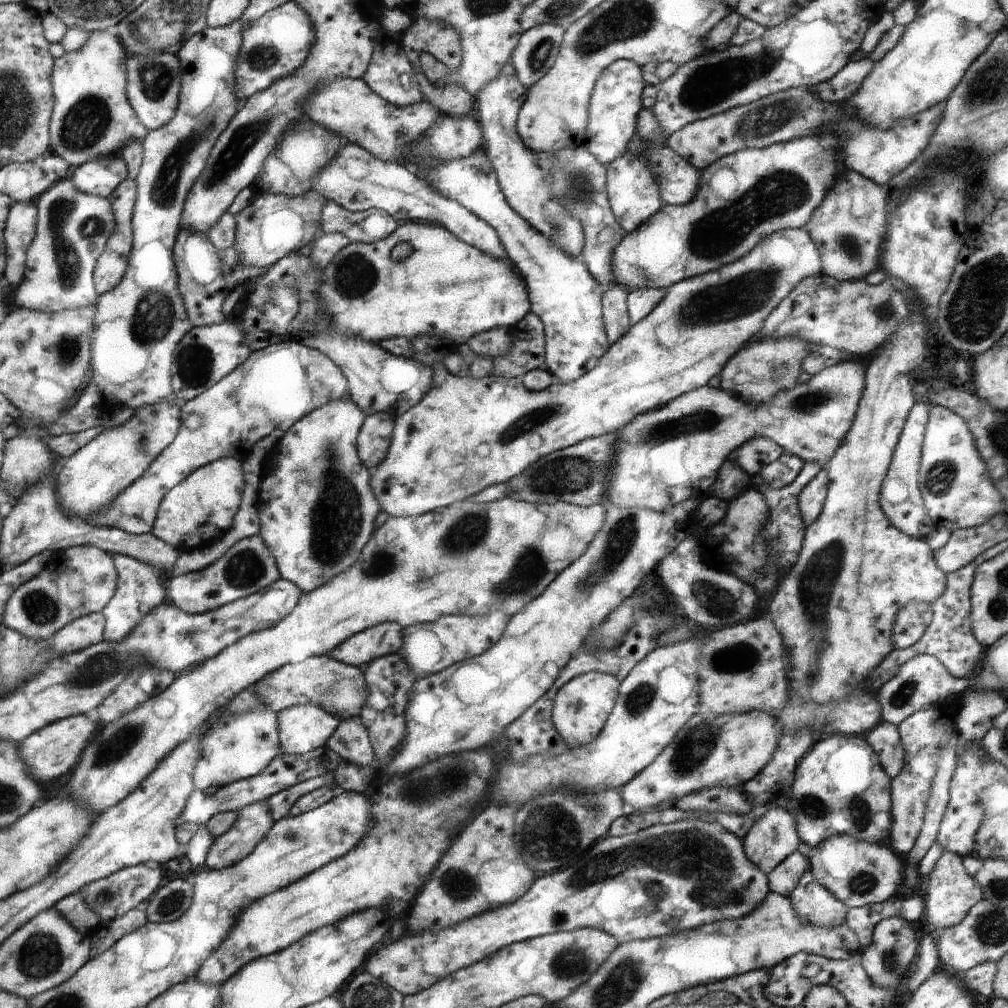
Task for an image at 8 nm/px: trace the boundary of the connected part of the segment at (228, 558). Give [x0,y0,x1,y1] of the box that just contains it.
[169,534,281,614]

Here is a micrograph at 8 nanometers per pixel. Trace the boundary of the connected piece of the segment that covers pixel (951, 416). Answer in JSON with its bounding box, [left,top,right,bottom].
[918,406,1004,531]

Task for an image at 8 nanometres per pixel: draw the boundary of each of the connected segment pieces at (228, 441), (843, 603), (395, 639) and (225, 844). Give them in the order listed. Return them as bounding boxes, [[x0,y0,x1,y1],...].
[[89,342,349,535],[767,276,948,736],[329,622,405,667],[207,801,275,870]]

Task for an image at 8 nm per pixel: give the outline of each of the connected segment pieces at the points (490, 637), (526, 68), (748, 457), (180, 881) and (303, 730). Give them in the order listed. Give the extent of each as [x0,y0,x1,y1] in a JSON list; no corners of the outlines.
[[422,612,510,671],[510,23,565,89],[732,437,785,476],[149,876,195,923],[277,704,340,755]]

